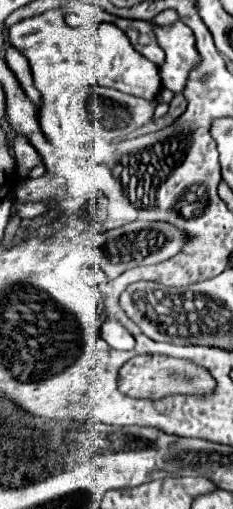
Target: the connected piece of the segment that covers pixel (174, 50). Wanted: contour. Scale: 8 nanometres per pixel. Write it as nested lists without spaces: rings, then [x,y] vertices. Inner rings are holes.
[[[181,20],[169,26],[157,26],[149,22],[159,46],[165,52],[165,62],[161,66],[163,86],[171,92],[181,92],[189,78],[189,72],[201,64],[201,56],[195,46],[195,36],[187,24]]]

